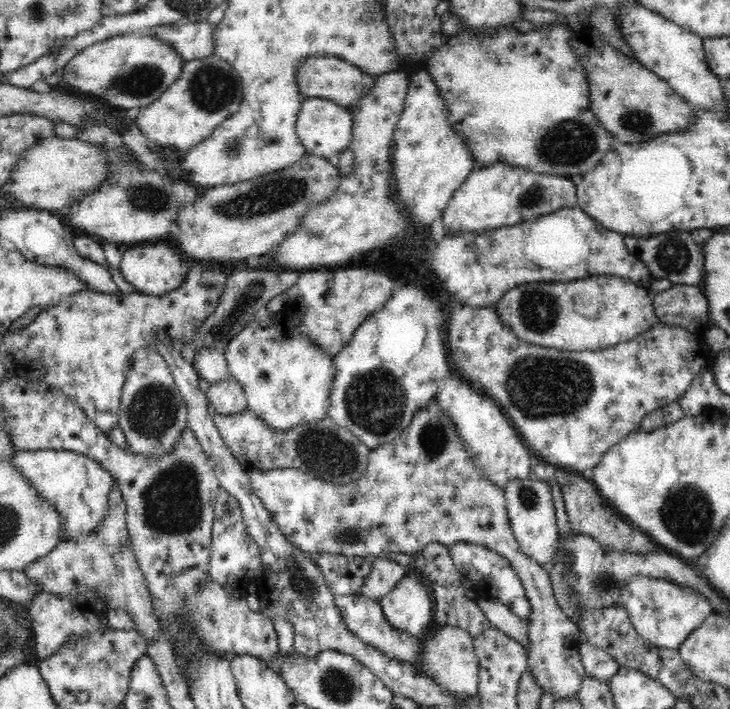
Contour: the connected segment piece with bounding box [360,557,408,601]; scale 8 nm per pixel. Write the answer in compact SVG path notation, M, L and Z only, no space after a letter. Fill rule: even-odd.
M378 557L372 559L372 570L366 582L363 582L360 593L374 601L384 598L406 576L408 569L399 563Z

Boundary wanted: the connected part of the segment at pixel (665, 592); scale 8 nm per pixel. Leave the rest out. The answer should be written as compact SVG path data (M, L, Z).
M634 576L632 580L626 582L622 588L621 607L626 609L632 625L638 634L645 640L662 647L663 649L678 649L686 640L686 637L713 612L711 603L700 593L690 589L690 587L680 586L672 581L660 578L650 578L649 576Z

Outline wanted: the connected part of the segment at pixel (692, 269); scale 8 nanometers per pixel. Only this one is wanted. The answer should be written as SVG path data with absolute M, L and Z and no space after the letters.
M677 231L650 235L647 238L625 236L624 242L629 253L639 258L650 271L653 278L667 278L672 284L700 285L705 273L703 250L690 231Z

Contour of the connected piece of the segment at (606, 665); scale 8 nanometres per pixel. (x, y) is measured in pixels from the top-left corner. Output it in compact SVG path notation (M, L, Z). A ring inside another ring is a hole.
M585 640L579 646L580 660L587 676L607 681L618 672L618 664L605 650Z

